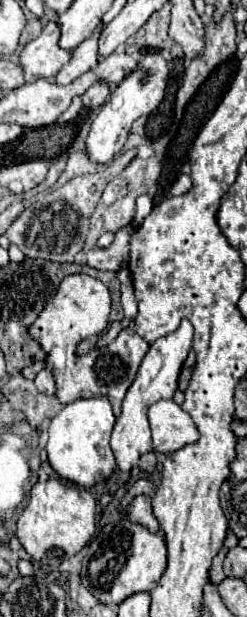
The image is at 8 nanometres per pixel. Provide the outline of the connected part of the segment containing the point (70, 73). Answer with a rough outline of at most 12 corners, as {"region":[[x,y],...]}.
{"region":[[103,23],[75,49],[59,71],[57,83],[73,79],[97,65],[97,39]]}

